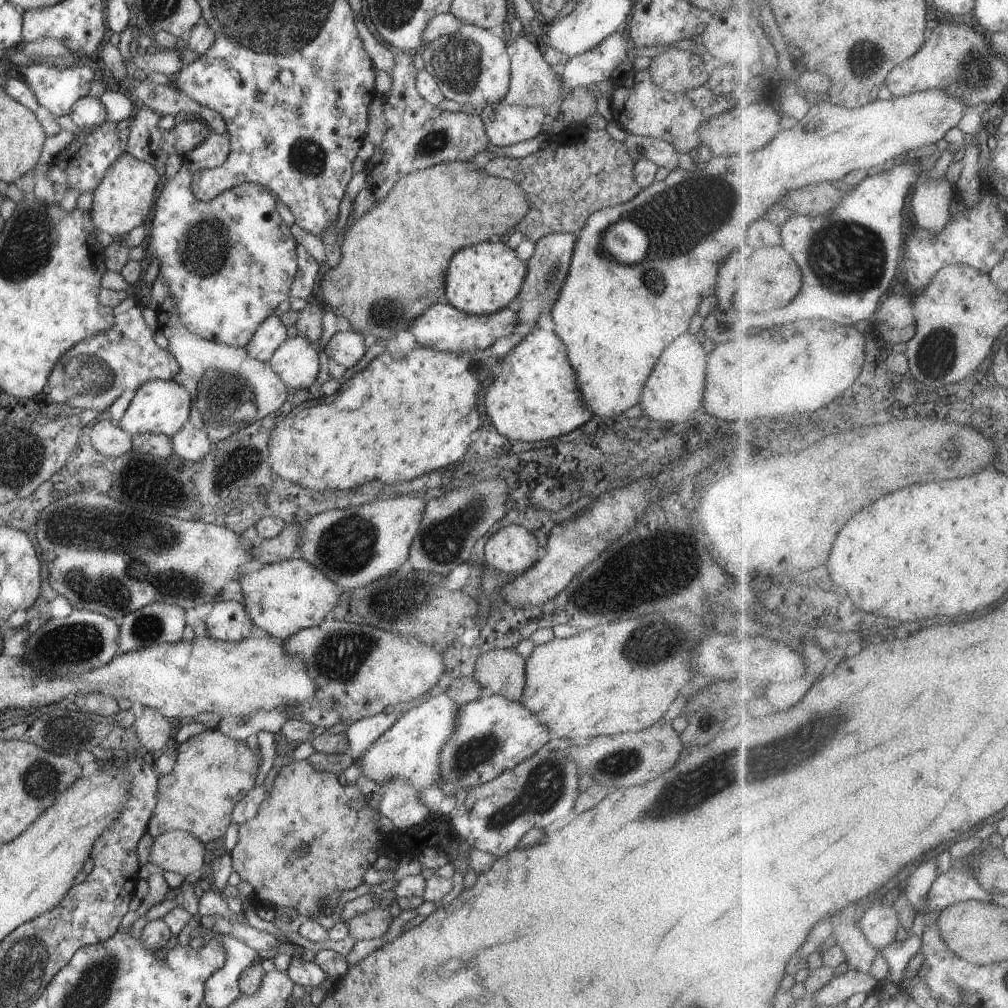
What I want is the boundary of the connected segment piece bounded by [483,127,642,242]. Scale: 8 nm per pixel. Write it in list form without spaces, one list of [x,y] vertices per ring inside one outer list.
[[[566,128],[553,134],[545,148],[526,157],[494,157],[483,168],[488,174],[518,183],[527,194],[530,212],[521,220],[514,230],[520,230],[531,242],[554,233],[577,234],[584,228],[587,218],[601,208],[622,204],[634,198],[641,186],[633,180],[634,160],[628,154],[622,141],[614,140],[606,129],[593,130],[585,128]]]

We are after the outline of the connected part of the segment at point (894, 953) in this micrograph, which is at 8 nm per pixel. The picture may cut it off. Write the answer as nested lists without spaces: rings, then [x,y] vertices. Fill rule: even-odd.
[[[910,933],[905,940],[895,940],[892,944],[881,950],[882,954],[890,961],[892,974],[883,980],[883,986],[900,985],[904,982],[904,974],[908,970],[908,964],[916,954],[923,949],[923,937]]]

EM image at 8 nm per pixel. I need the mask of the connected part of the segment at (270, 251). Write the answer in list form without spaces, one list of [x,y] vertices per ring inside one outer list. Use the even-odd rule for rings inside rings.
[[[211,131],[202,144],[181,156],[182,168],[172,180],[165,182],[160,196],[156,197],[150,216],[153,221],[148,250],[152,261],[160,262],[159,275],[164,276],[170,287],[182,324],[205,339],[245,347],[262,321],[274,315],[274,310],[282,302],[290,300],[290,289],[297,271],[298,243],[278,214],[276,196],[262,185],[241,182],[216,198],[202,202],[192,194],[193,174],[224,164],[230,151],[229,134]]]

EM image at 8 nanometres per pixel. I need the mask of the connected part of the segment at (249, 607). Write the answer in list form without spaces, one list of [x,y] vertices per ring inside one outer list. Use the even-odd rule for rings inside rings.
[[[286,559],[266,564],[257,571],[239,576],[245,609],[256,627],[286,641],[302,629],[318,626],[330,617],[340,598],[340,587],[306,559]]]

